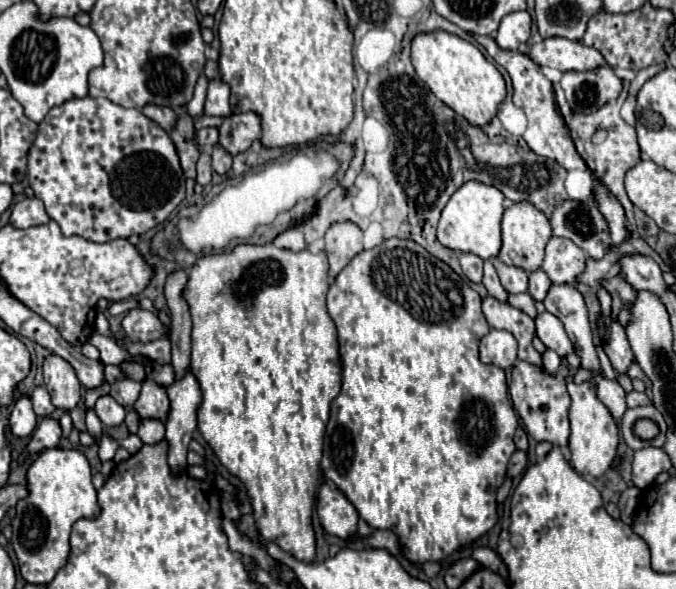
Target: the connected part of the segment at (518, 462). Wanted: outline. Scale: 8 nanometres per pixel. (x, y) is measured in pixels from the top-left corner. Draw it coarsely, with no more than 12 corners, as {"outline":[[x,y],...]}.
{"outline":[[516,451],[508,463],[506,479],[520,475],[526,467],[526,453]]}

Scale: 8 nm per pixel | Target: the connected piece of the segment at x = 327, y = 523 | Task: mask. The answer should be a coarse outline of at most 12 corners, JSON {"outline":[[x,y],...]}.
{"outline":[[318,487],[316,513],[328,533],[348,539],[358,513],[338,487]]}

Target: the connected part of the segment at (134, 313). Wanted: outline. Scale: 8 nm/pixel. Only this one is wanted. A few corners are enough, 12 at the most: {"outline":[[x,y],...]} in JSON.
{"outline":[[132,309],[122,327],[126,339],[142,343],[168,329],[156,313]]}

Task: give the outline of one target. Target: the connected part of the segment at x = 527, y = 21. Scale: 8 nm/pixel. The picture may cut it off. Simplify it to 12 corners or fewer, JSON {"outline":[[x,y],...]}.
{"outline":[[510,13],[496,31],[502,49],[520,51],[530,39],[530,13]]}

